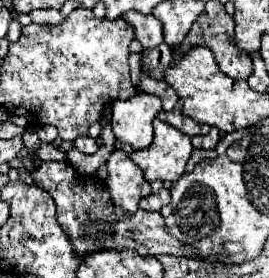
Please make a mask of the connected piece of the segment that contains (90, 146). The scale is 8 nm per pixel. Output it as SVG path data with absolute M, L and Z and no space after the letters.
M89 135L75 139L75 141L73 141L73 145L75 145L75 149L79 149L79 151L81 151L81 153L85 153L85 155L93 155L93 153L99 149L99 145L95 143L95 139L91 139Z

